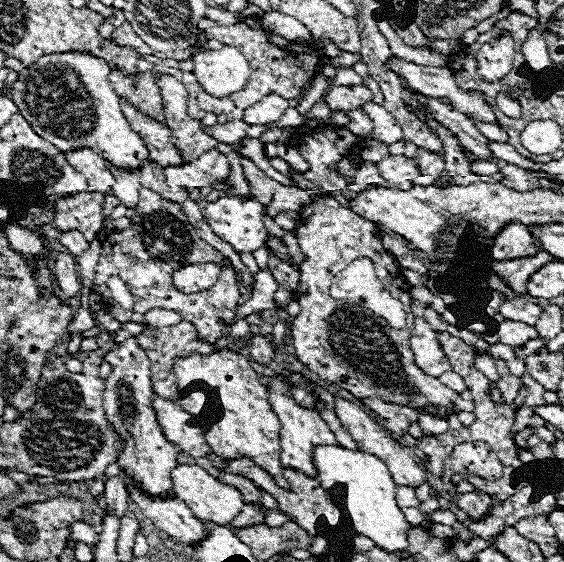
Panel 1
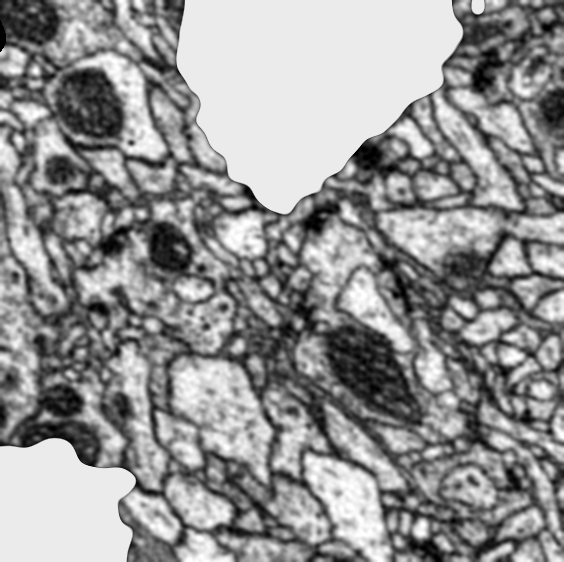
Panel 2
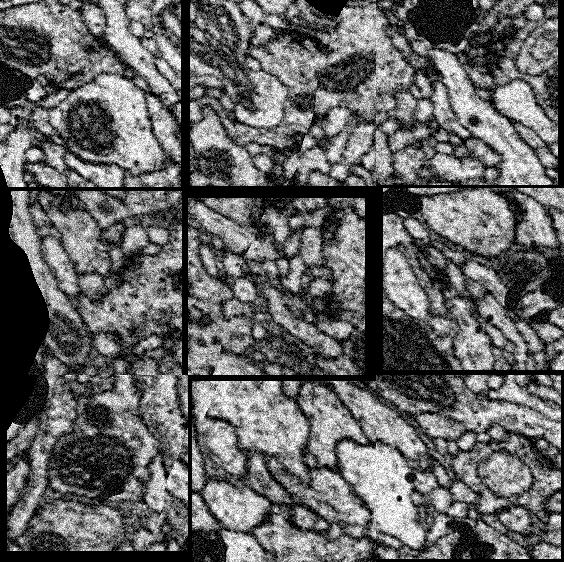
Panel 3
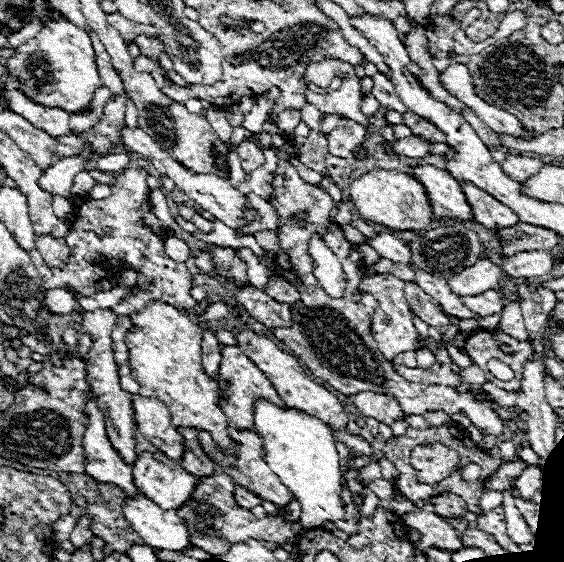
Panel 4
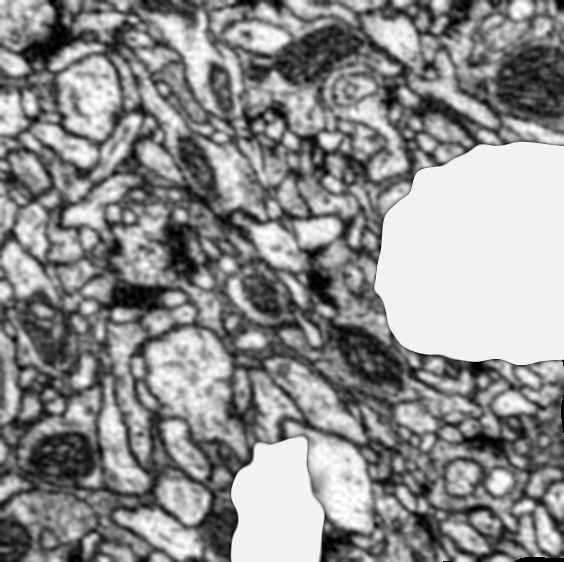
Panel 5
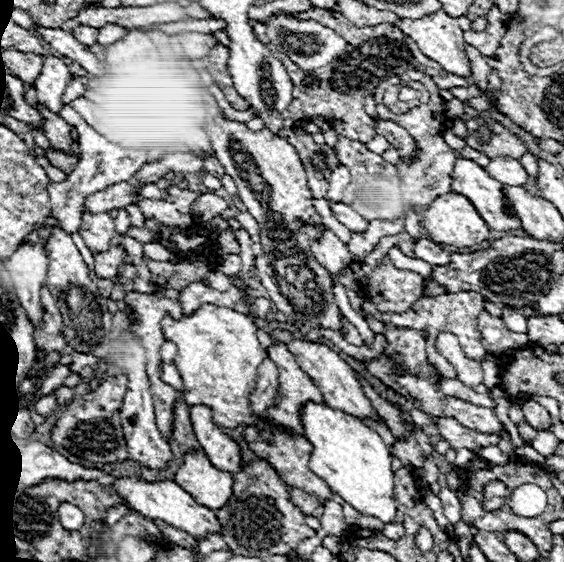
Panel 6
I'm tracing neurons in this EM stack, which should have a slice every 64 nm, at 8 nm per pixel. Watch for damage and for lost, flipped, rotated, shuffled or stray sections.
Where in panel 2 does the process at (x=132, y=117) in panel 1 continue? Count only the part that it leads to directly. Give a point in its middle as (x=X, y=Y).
(x=171, y=121)

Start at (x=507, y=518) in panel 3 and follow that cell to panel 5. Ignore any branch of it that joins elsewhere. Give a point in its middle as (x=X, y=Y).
(x=482, y=518)

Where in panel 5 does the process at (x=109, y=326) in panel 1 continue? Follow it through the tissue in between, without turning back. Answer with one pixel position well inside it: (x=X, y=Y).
(x=80, y=325)

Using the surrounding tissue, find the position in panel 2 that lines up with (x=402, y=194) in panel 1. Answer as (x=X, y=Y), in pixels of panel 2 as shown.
(x=407, y=213)

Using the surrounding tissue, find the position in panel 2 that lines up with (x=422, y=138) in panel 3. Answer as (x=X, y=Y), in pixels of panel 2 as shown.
(x=406, y=154)

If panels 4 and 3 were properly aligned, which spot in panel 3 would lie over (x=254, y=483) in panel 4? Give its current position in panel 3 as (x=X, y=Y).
(x=321, y=503)

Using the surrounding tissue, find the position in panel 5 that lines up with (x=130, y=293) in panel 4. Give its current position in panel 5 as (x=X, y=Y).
(x=163, y=324)

